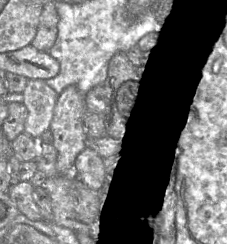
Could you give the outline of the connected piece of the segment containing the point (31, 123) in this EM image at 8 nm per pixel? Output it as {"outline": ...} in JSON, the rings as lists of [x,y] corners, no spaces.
{"outline":[[[45,80],[28,81],[23,92],[23,103],[28,111],[24,133],[39,138],[43,132],[50,129],[58,96]]]}

